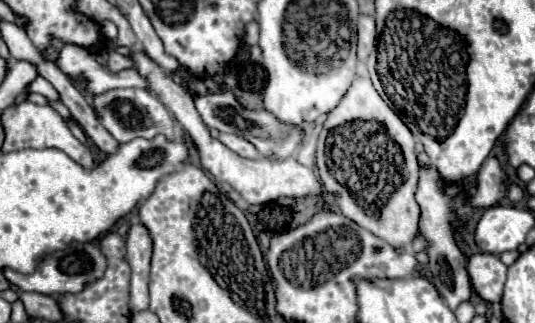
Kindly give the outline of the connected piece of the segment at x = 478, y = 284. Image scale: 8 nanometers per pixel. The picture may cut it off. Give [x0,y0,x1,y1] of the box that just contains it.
[468,253,506,303]

